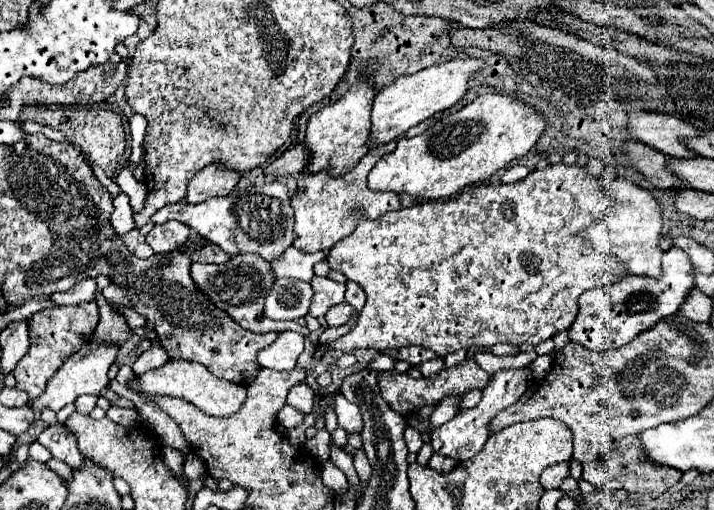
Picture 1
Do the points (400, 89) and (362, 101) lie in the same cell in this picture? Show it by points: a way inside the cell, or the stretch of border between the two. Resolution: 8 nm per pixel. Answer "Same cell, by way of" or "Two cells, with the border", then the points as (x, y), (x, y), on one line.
Two cells, with the border (369, 148), (372, 128), (371, 112), (373, 102), (376, 98), (376, 95), (378, 94), (379, 88)

